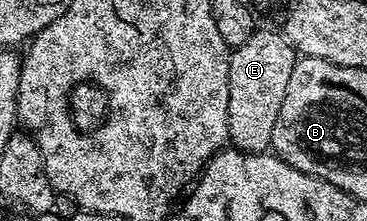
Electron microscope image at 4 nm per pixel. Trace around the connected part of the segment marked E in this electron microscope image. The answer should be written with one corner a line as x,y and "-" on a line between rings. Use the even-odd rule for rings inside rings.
258,28
244,44
239,44
230,53
229,56
229,91
227,92
227,128
229,129
229,142
232,149
242,150
244,154
264,154
269,150
271,144
271,131
275,128
275,119
279,116
279,108
282,107
283,96
287,91
287,80
291,77
291,70
295,68
299,55
294,50
292,44
285,39
284,33
278,32
277,34
273,30
265,30
265,28

